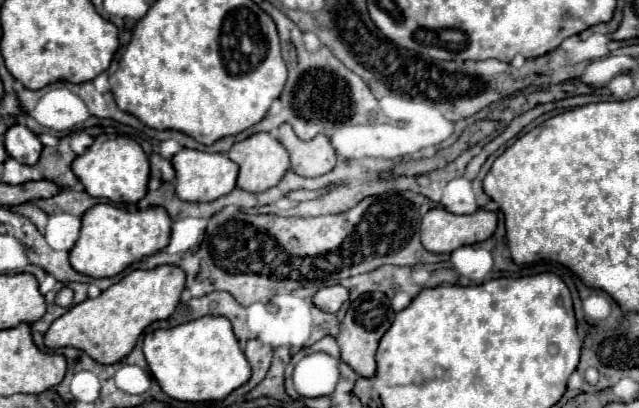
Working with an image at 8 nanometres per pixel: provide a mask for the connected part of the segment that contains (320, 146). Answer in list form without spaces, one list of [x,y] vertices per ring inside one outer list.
[[[282,123],[276,129],[276,139],[290,153],[290,169],[302,177],[324,175],[336,165],[334,147],[324,135],[316,135],[308,141],[302,141],[300,137],[296,137],[288,123]]]

